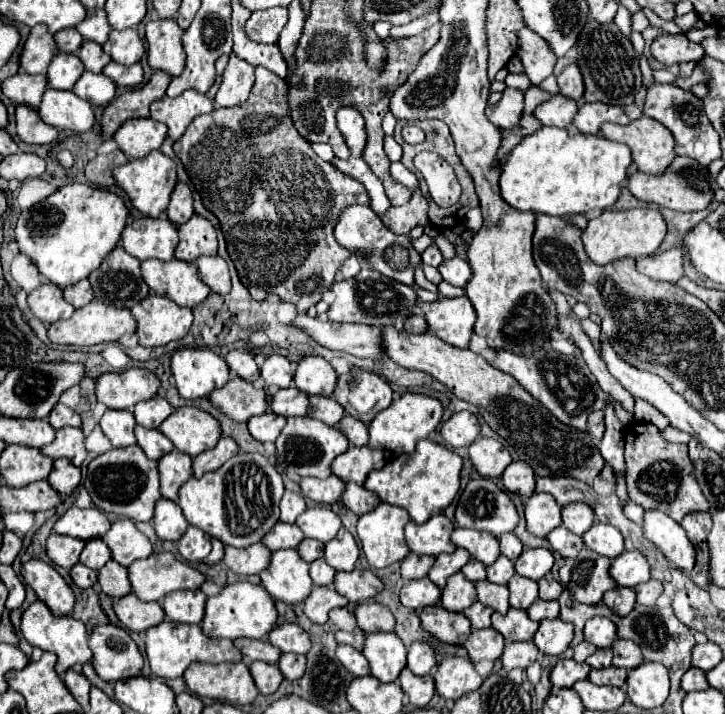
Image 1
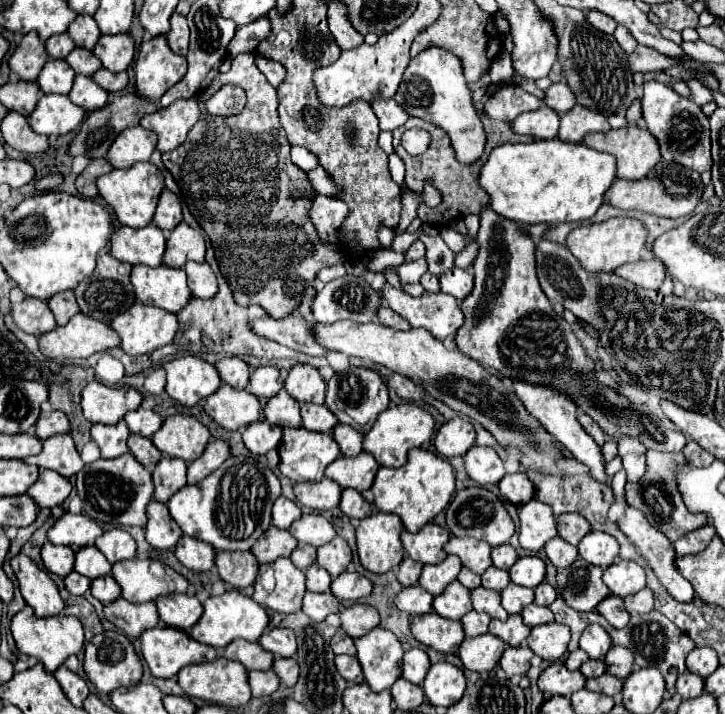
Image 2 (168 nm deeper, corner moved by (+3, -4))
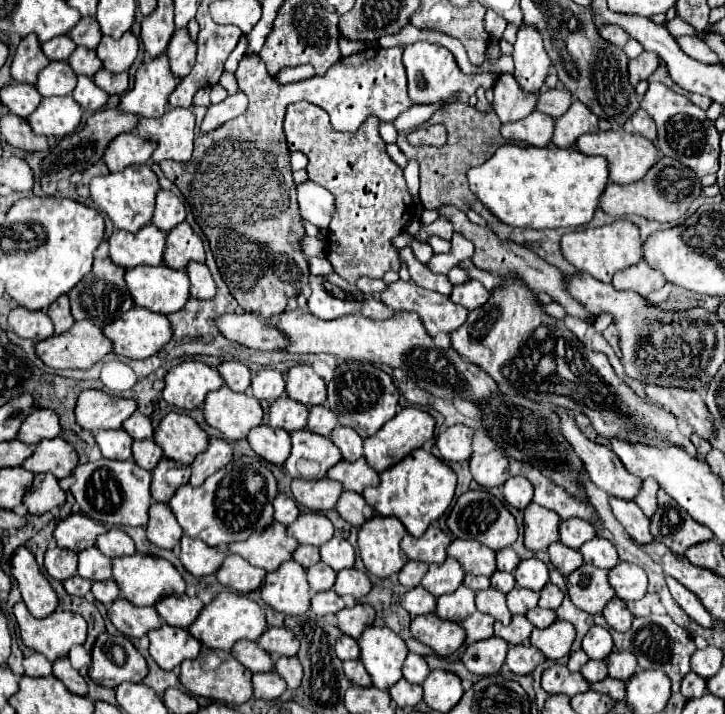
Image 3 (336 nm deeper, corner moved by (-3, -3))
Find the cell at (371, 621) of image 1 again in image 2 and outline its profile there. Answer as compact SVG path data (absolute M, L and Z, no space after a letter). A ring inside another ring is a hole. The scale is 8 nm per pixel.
M357 602L357 604L341 610L339 618L341 618L341 628L351 638L361 638L367 632L371 632L371 628L379 626L379 612L369 604Z

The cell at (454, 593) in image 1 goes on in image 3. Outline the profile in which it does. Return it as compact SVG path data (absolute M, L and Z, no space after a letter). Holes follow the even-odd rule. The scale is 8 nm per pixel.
M459 585L457 591L453 591L449 595L441 595L437 599L435 613L441 619L449 619L449 621L461 623L467 615L475 613L475 593L469 591L469 587Z

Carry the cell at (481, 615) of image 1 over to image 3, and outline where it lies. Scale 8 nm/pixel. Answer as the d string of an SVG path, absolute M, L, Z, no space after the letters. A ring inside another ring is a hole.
M475 611L467 619L463 619L461 625L467 631L467 643L493 637L493 623L495 623L495 619L491 615L485 615L485 613L479 613L479 611Z

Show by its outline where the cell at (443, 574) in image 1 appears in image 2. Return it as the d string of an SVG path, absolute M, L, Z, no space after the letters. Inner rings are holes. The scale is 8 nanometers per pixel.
M447 556L439 564L427 564L423 566L423 572L419 576L419 586L423 586L429 594L439 596L447 584L451 584L461 570L461 560L457 556Z

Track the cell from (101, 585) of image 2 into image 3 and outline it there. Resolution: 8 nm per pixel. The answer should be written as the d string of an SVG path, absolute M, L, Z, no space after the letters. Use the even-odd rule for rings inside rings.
M113 579L109 581L99 581L99 583L93 583L91 587L91 593L95 595L97 601L101 601L103 605L111 605L117 597L119 597L119 587Z

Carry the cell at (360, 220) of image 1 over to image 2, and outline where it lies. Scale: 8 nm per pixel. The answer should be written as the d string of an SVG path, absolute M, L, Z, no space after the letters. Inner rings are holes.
M317 194L313 198L313 204L309 208L309 218L315 224L319 236L337 232L339 224L343 222L343 216L347 216L347 204L343 204L343 200L323 194Z

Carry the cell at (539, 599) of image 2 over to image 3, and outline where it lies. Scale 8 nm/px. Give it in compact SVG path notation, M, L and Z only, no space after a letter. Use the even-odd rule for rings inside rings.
M547 583L543 589L541 589L541 599L539 599L539 605L541 607L547 607L547 609L557 609L563 601L563 593L559 587L555 587L553 583Z

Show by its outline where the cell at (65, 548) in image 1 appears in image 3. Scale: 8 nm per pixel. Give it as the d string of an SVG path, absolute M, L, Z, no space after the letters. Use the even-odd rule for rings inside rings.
M53 547L45 553L45 569L53 579L65 581L77 573L77 553Z

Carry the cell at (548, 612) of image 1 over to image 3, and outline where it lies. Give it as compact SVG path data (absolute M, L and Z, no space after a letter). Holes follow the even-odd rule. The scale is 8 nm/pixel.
M535 607L533 611L527 613L527 619L529 619L535 627L545 629L545 627L549 627L557 617L555 617L555 611L553 611L553 609L541 609L541 607Z

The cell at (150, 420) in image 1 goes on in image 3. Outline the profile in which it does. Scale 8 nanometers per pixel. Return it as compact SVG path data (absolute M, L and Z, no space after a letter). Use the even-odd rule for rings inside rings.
M139 411L123 423L123 429L125 429L133 439L151 439L151 437L153 437L151 417L141 415Z

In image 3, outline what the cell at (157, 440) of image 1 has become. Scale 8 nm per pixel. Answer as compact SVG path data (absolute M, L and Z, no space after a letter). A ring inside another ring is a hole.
M153 439L133 441L133 459L137 461L139 467L153 471L155 465L161 461L161 457L163 457L163 451Z

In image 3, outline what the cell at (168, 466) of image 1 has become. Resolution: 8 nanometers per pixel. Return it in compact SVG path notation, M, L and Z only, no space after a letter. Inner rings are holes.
M161 459L159 465L153 469L153 483L151 483L151 497L155 501L167 503L173 493L189 483L191 477L191 467L183 463L173 463L171 459Z

